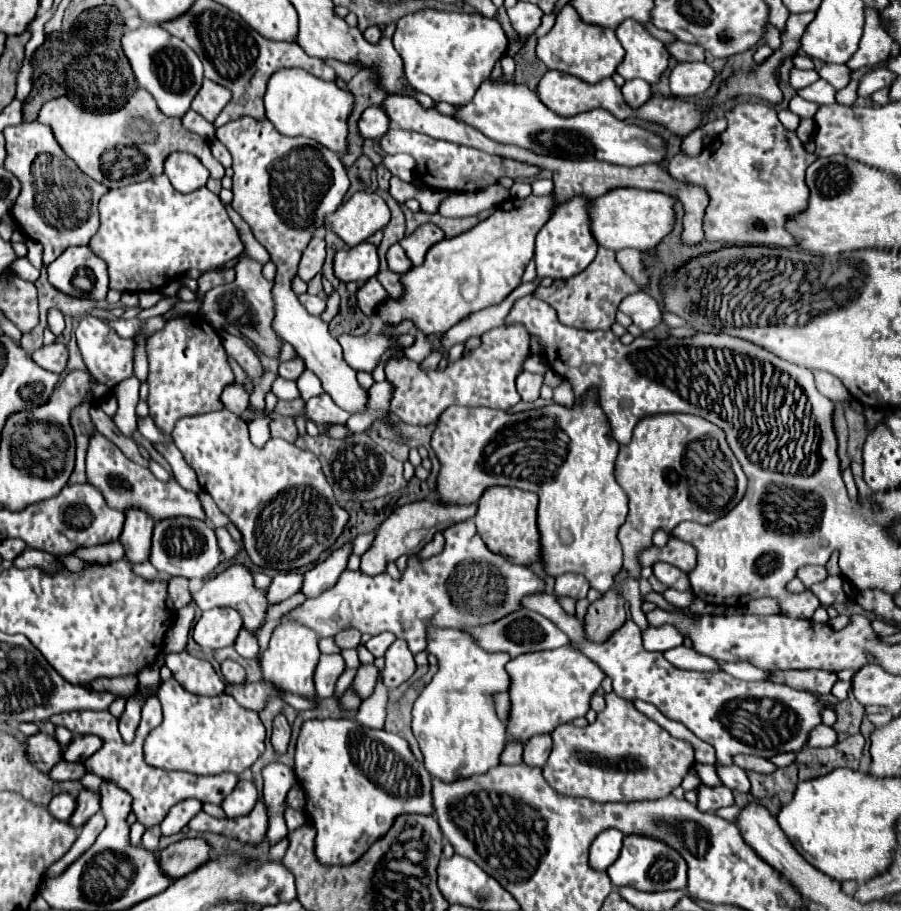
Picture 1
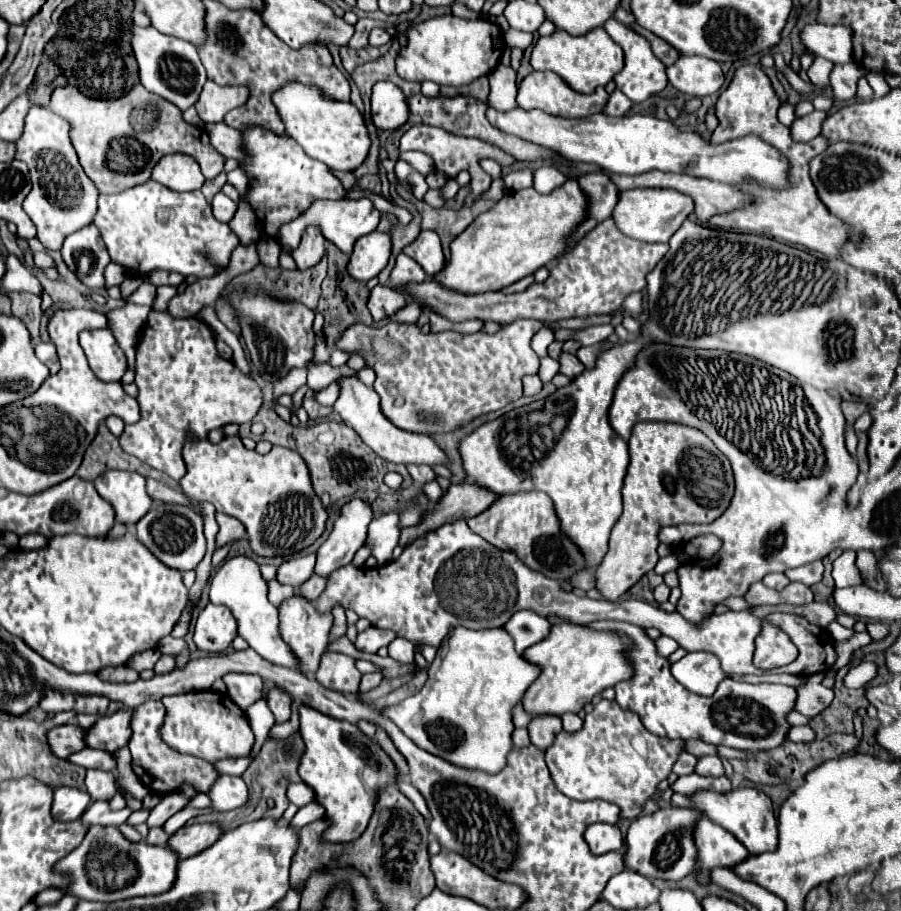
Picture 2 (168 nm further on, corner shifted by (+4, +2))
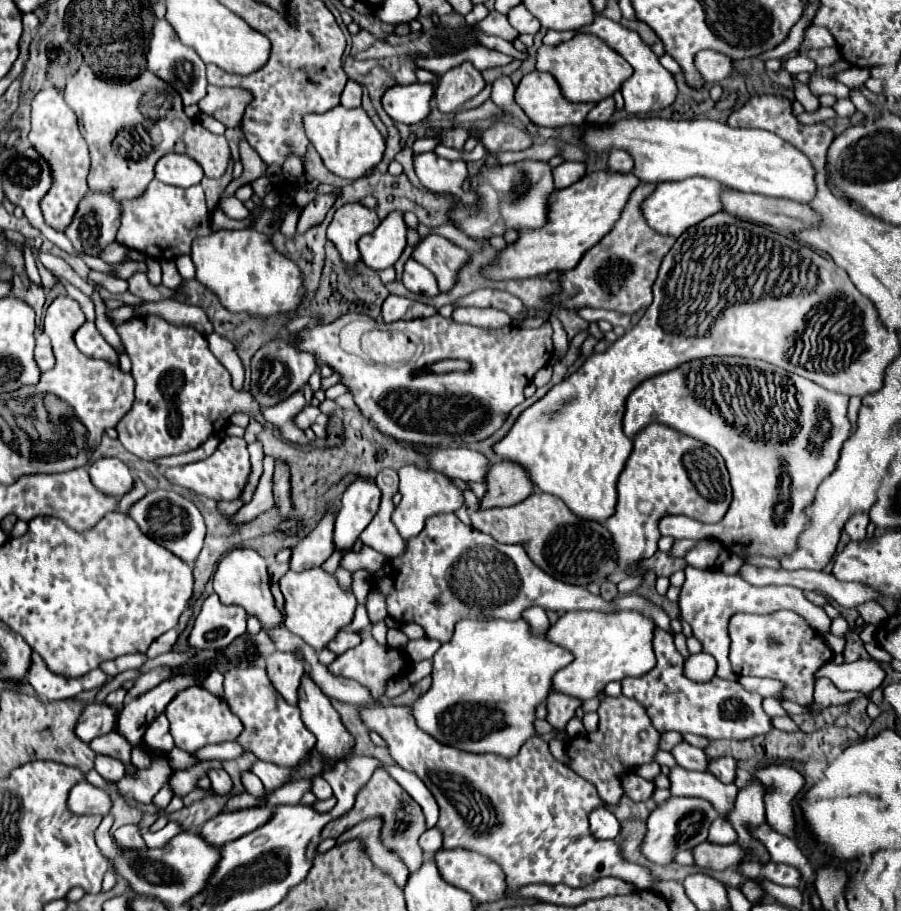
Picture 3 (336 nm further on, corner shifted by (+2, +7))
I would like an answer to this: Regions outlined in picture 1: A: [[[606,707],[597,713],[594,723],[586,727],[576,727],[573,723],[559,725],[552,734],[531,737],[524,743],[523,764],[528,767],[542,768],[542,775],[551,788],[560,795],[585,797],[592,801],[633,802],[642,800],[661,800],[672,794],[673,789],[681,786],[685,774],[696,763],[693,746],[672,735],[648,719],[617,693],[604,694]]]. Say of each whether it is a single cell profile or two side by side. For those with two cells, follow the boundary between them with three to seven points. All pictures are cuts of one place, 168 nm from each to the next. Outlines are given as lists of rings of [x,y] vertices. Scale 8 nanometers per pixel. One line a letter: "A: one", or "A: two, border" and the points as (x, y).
A: two, border (551, 734), (550, 751), (542, 768)

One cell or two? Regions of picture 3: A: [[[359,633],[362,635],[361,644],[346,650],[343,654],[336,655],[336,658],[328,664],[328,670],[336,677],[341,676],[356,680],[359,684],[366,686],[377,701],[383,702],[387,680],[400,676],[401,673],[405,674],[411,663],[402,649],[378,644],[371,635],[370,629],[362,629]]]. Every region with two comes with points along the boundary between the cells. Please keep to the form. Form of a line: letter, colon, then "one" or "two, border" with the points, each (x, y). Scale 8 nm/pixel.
A: one

